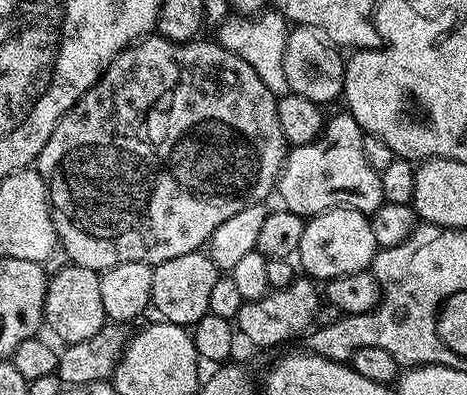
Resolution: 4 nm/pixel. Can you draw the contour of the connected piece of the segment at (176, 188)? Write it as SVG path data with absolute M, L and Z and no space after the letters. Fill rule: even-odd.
M148 35L135 42L129 49L123 49L109 63L107 70L100 75L97 83L93 87L89 87L89 91L85 91L85 95L79 97L79 102L67 112L61 120L55 125L53 135L49 135L49 143L45 143L45 147L41 151L37 168L41 179L47 188L47 198L51 204L51 218L55 224L55 236L58 244L61 246L61 253L67 256L66 260L73 265L81 267L89 267L96 271L106 271L117 267L121 263L145 263L149 266L157 266L165 263L169 259L177 259L177 255L189 255L190 253L198 253L210 242L213 231L217 231L217 227L221 227L221 223L225 223L225 219L230 219L232 215L237 215L237 211L245 211L245 207L250 205L258 205L266 202L266 197L272 196L273 190L276 188L279 172L283 169L283 163L287 159L289 146L285 135L281 131L281 123L277 120L277 98L274 93L269 91L269 87L265 87L265 83L261 83L257 71L253 71L253 67L249 67L249 63L245 63L245 59L241 59L237 55L233 55L233 51L229 51L225 47L219 45L218 40L203 41L204 39L196 39L193 41L170 41L158 35Z

